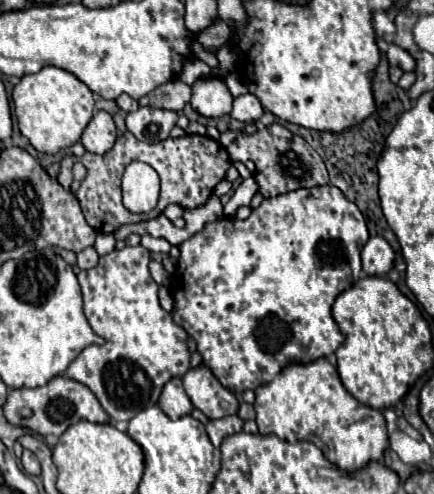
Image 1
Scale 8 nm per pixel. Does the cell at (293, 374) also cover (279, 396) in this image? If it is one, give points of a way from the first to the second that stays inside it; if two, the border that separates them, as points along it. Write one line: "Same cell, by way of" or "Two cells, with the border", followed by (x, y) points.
Same cell, by way of (286, 385)

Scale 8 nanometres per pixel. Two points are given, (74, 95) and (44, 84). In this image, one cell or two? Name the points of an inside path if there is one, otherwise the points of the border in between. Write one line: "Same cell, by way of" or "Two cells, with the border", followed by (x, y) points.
Same cell, by way of (59, 96)

